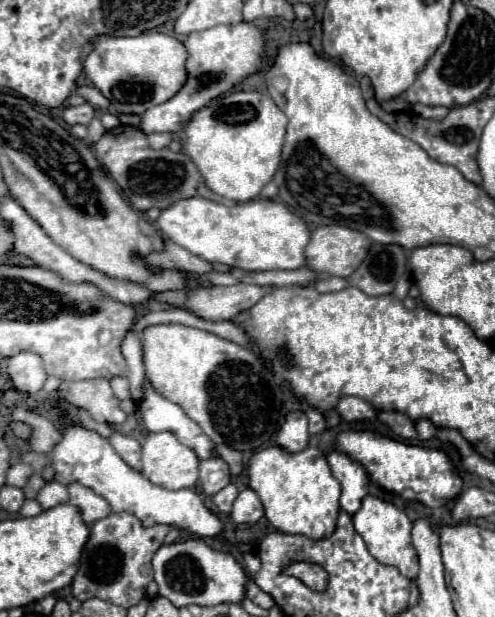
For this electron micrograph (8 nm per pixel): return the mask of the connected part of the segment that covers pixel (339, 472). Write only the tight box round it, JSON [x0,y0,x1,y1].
[328,451,368,515]

